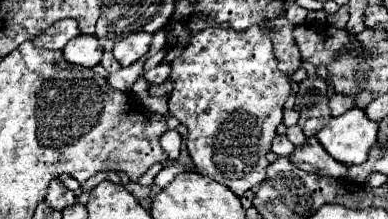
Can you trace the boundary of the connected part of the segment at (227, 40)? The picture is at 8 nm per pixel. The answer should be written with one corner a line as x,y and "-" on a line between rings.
230,25
204,29
188,43
182,55
172,61
170,79
174,83
174,91
168,97
168,107
170,115
188,127
186,147
196,173
212,177
238,197
266,179
266,153
276,137
276,127
282,123
284,101
290,95
290,79
278,71
276,63
272,39
258,25
246,31
234,31

